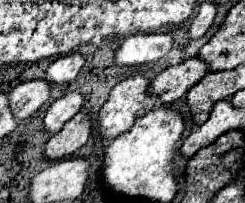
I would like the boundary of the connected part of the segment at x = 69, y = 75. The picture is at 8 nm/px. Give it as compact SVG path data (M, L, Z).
M69 53L65 57L59 57L47 67L45 79L49 83L71 83L77 77L77 73L81 71L83 63L85 63L85 59L81 53Z

